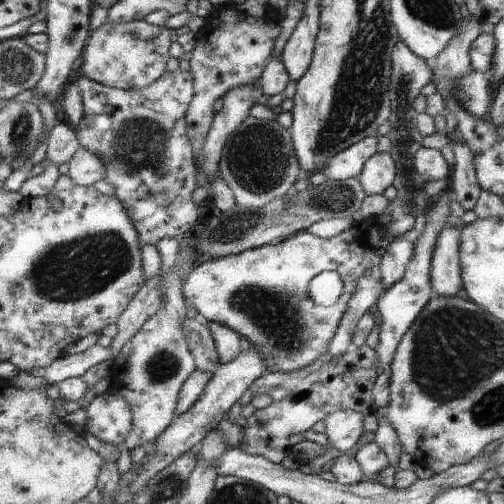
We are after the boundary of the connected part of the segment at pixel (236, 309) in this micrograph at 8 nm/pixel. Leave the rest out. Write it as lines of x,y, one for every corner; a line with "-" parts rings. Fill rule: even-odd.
370,216
361,222
353,221
349,230
333,238
321,238
303,231
276,245
265,245
238,255
198,262
184,282
184,297
199,312
203,321
225,324
239,336
248,339
251,347
255,346
263,354
271,372
293,372
313,366
313,362
330,355
331,341
348,313
349,302
357,292
357,282
363,274
369,274
369,270
378,269
389,252
389,246
395,242
396,237
387,232
391,222
390,219
386,221
386,216
-
324,272
337,272
345,289
341,298
328,307
318,305
310,295
311,281

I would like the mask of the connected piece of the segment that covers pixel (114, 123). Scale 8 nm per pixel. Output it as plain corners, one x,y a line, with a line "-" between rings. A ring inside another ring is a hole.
191,71
165,73
157,82
141,90
125,90
103,86
92,78
81,75
77,86
81,90
85,118
76,126
80,148
85,148
101,162
107,170
106,182
115,188
115,196
125,203
129,218
133,219
141,235
142,246
163,242
165,238
176,238
193,233
193,228
203,216
204,208
197,186
197,161
193,154
192,139
188,135
188,112
196,96

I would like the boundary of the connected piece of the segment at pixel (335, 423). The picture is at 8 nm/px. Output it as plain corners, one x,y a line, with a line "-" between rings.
343,409
333,412
327,416
323,424
328,442
341,454
348,453
361,440
361,433
365,432
363,413
354,410

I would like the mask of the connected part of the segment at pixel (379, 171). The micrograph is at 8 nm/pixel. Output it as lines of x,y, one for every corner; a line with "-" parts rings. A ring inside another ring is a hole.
377,152
369,158
358,178
368,195
390,196
397,176
398,168
391,153

